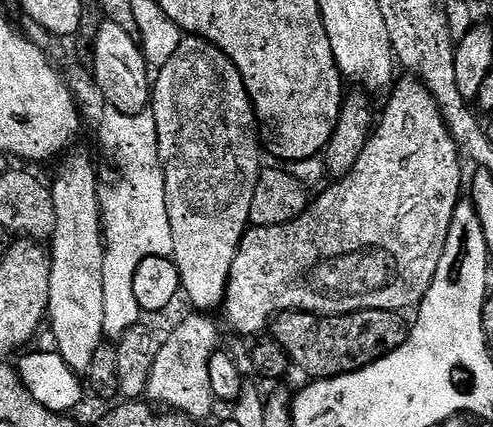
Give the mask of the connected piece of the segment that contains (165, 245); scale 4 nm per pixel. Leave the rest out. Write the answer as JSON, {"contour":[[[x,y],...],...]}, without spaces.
{"contour":[[[107,111],[99,125],[99,141],[119,172],[119,181],[112,183],[111,193],[103,191],[99,194],[105,238],[103,336],[118,339],[140,324],[141,310],[137,299],[133,299],[133,275],[137,275],[141,259],[171,257],[173,227],[169,227],[169,211],[165,203],[165,171],[161,167],[157,147],[157,123],[151,112]]]}

